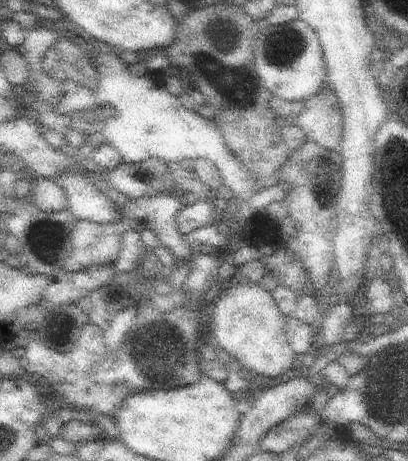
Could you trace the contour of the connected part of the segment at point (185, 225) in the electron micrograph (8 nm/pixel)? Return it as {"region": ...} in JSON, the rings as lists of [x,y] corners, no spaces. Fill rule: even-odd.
{"region":[[[196,201],[180,209],[180,213],[174,217],[174,225],[184,237],[200,227],[212,225],[216,219],[218,219],[218,211],[214,209],[212,201]]]}

